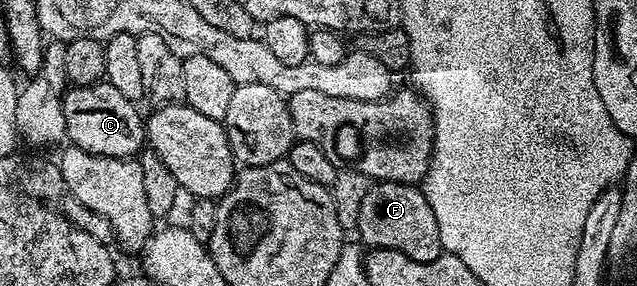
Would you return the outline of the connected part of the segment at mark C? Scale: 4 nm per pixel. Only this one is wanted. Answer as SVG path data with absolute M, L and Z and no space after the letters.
M101 81L91 86L71 86L62 95L66 141L70 145L81 148L87 154L96 154L106 158L135 158L145 146L145 118L139 115L139 106L136 103L125 100L113 84Z

